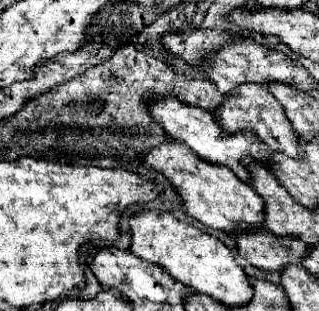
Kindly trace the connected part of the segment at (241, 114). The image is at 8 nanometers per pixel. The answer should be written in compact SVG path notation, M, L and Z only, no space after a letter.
M244 84L240 86L240 92L236 96L224 96L224 102L220 104L220 108L216 108L214 118L226 132L240 132L240 130L256 132L256 136L264 144L268 144L272 152L284 152L290 158L302 156L300 154L302 148L296 144L298 136L292 130L292 124L288 122L282 106L276 104L276 98L272 98L272 94L262 84Z

